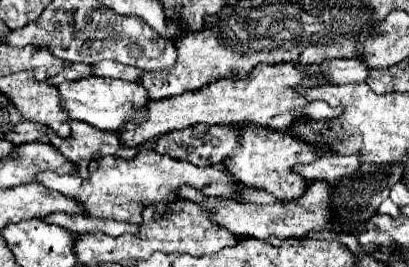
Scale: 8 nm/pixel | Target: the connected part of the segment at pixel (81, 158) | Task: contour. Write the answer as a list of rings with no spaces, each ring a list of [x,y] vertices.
[[[72,121],[70,127],[72,127],[72,133],[66,139],[58,137],[54,131],[48,131],[48,135],[50,135],[50,143],[64,157],[68,157],[78,165],[78,176],[83,179],[90,177],[88,171],[90,161],[98,159],[100,155],[118,155],[124,159],[132,159],[140,153],[140,147],[124,145],[116,133],[100,131],[80,121]]]

